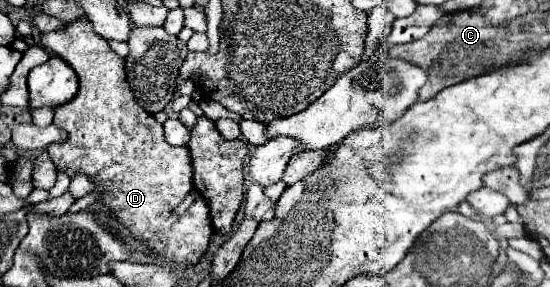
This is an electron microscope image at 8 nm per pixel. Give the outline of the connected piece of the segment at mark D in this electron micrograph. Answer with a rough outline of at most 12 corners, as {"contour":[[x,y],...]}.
{"contour":[[86,17],[40,45],[78,75],[54,109],[60,171],[150,249],[192,267],[212,223],[170,147]]}

